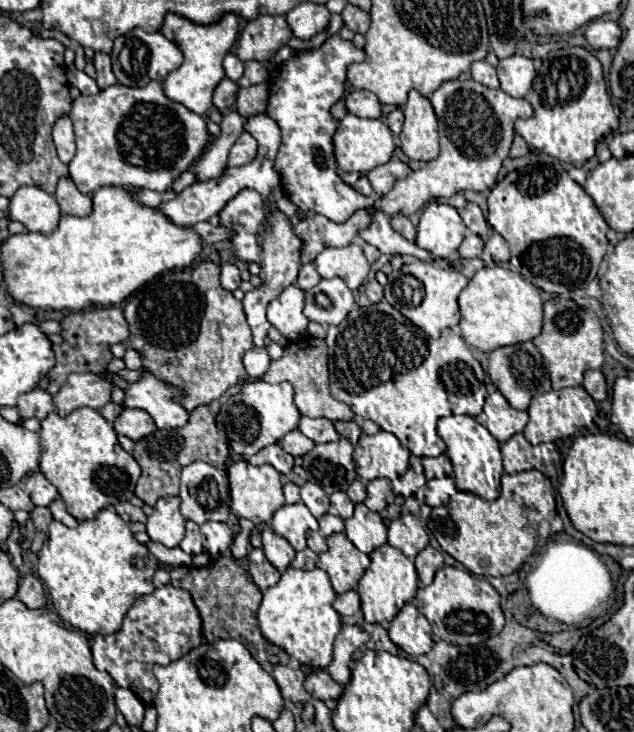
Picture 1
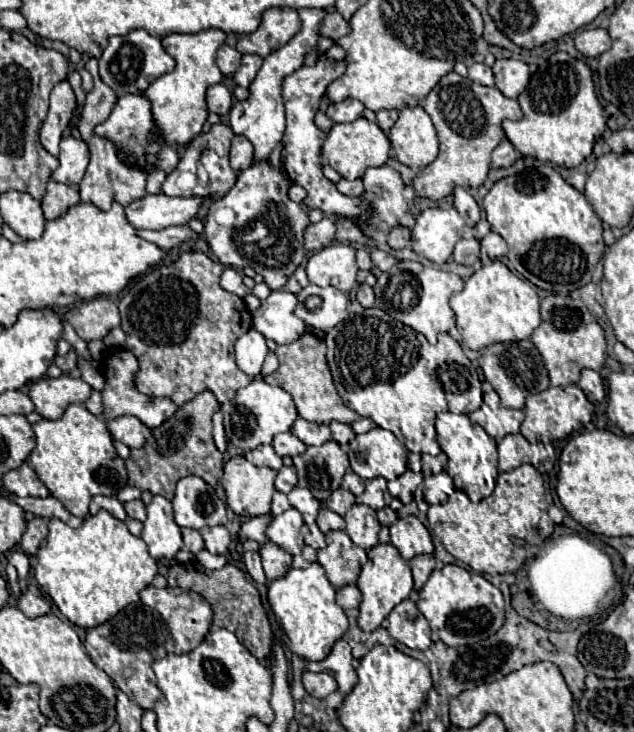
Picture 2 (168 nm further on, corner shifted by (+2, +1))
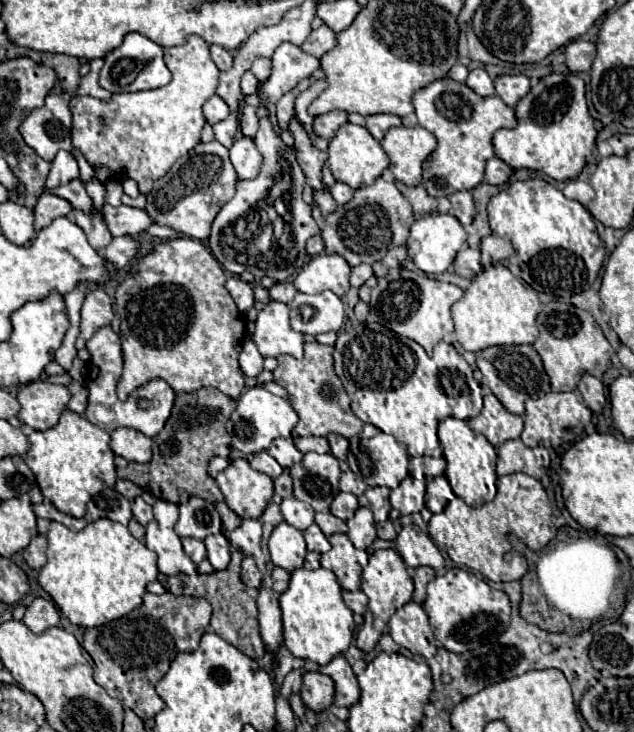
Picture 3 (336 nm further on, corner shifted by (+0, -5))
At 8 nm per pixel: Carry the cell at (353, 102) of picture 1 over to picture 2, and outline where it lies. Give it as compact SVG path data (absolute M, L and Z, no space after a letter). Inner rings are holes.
M344 100L340 104L330 104L326 108L326 116L332 120L332 122L352 122L356 118L362 116L362 110L364 110L364 104L358 102L358 100Z

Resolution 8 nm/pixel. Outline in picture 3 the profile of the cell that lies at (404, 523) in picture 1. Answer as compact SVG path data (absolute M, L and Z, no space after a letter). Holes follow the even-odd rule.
M408 524L396 538L396 550L404 558L410 568L432 566L434 570L444 570L444 558L440 550L434 546L428 534L424 534L418 526Z

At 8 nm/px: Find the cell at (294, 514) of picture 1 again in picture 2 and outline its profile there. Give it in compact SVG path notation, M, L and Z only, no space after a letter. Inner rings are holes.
M290 508L272 520L272 524L266 530L266 536L276 546L280 546L282 550L286 550L288 554L294 556L294 554L300 554L302 546L304 546L304 540L300 536L302 524L304 524L302 514L294 508Z

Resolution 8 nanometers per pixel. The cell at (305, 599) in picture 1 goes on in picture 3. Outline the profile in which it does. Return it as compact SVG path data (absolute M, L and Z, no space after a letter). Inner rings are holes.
M296 568L290 574L288 590L280 594L280 610L284 624L284 644L296 658L312 660L324 666L334 656L348 650L354 636L352 610L342 602L342 588L330 570Z

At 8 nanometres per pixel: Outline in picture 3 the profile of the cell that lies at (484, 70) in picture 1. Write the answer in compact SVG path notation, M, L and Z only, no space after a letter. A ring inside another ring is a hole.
M474 68L470 70L470 76L466 80L466 84L478 92L480 96L492 96L494 94L494 82L492 78L488 76L488 72L484 68Z

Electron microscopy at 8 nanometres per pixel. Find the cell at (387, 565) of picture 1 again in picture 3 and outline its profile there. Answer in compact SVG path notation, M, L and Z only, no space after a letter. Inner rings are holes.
M376 550L370 560L368 560L368 566L364 568L362 572L362 592L368 596L368 610L366 610L366 618L370 622L364 622L362 628L358 630L356 634L356 644L360 650L364 652L370 652L376 642L380 640L382 636L382 630L386 628L390 616L400 608L404 606L406 602L410 602L412 598L412 592L414 592L414 584L412 584L412 578L408 576L406 572L406 564L404 560L400 558L400 554L396 550Z

